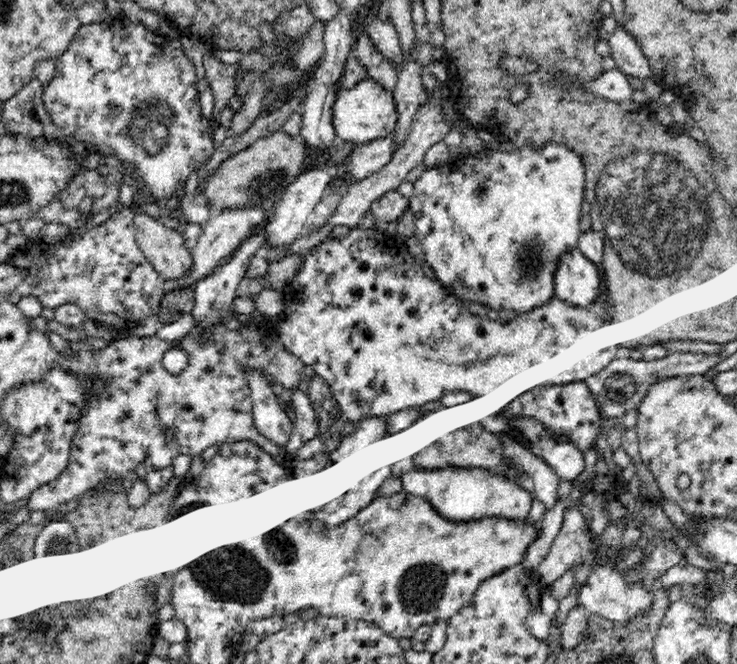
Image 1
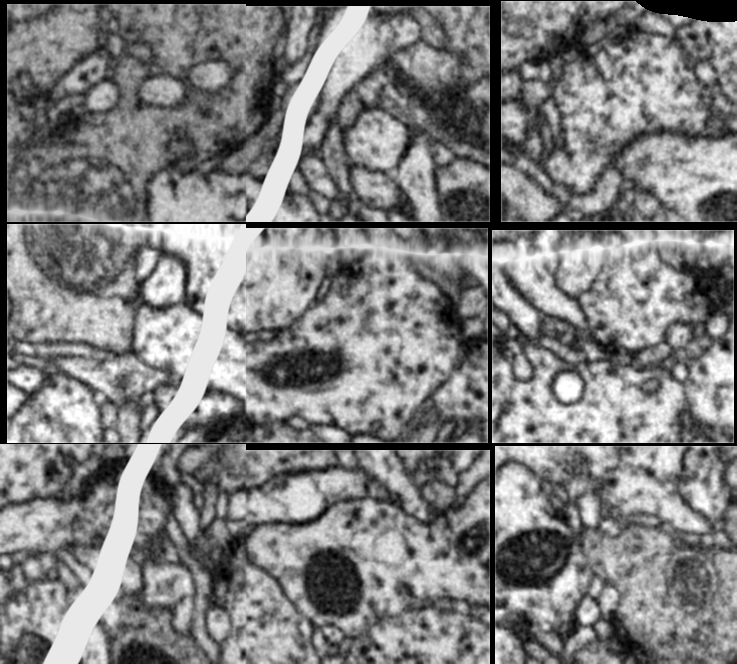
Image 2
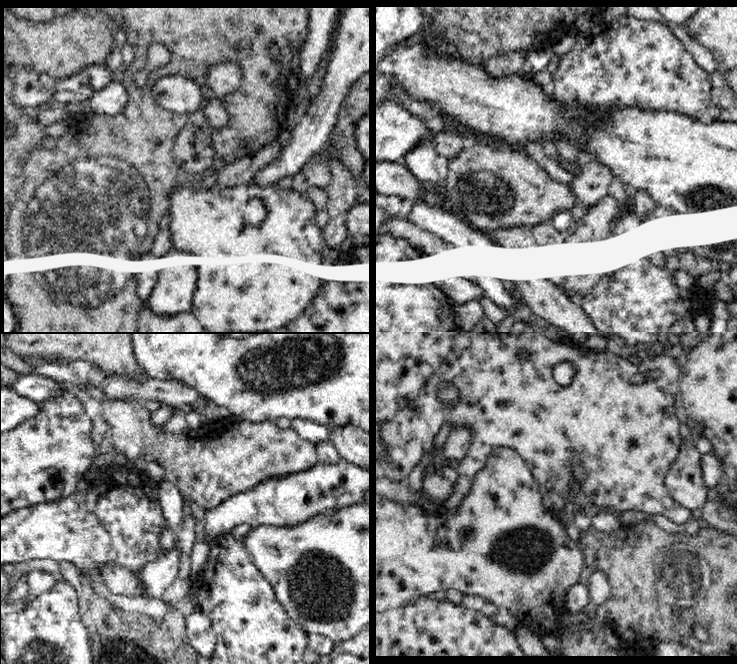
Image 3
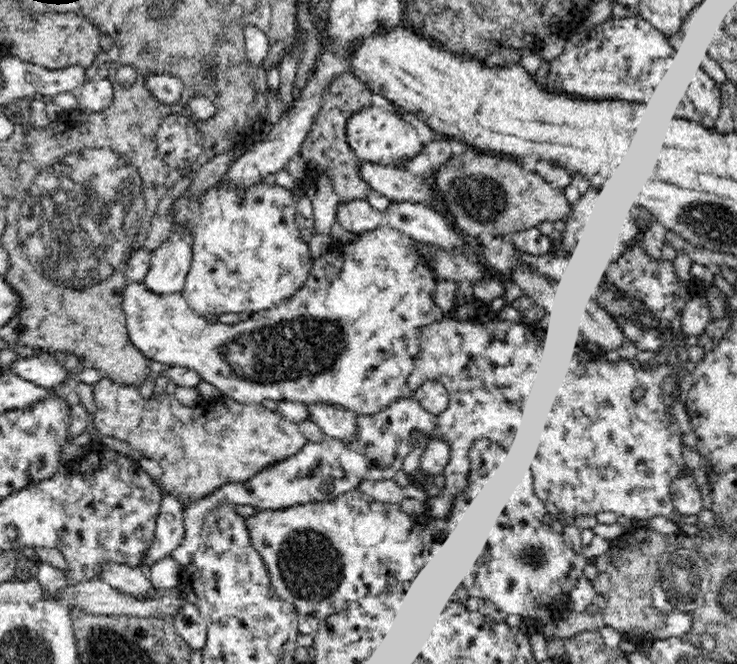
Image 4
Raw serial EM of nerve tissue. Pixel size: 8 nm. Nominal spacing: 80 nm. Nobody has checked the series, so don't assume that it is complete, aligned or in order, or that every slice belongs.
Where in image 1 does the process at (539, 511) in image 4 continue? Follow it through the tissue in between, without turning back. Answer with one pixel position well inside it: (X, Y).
(259, 553)

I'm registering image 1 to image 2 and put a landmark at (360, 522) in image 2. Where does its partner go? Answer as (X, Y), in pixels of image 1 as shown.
(395, 523)

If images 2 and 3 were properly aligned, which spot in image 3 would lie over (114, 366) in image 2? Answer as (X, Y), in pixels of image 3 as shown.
(110, 377)

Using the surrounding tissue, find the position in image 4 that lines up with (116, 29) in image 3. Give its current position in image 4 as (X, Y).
(105, 24)

